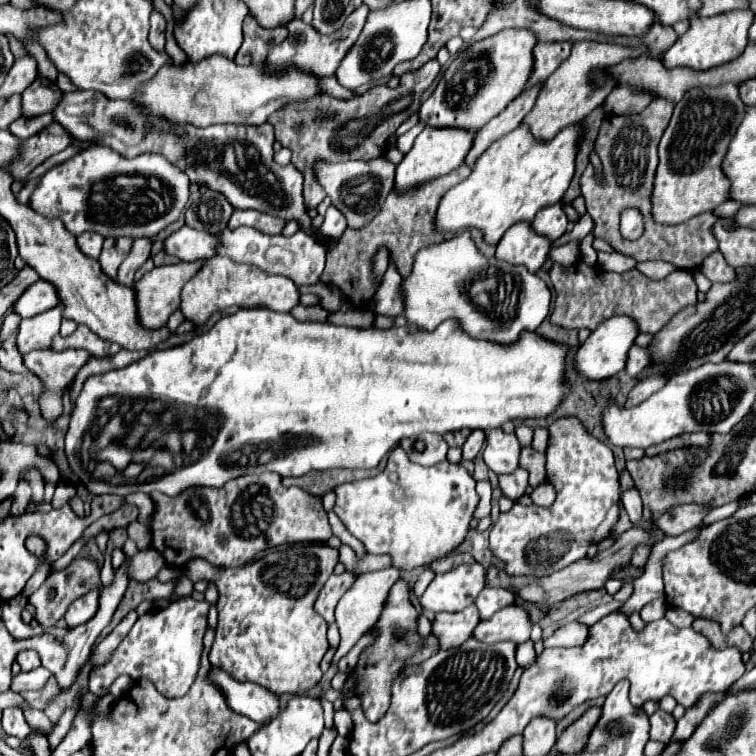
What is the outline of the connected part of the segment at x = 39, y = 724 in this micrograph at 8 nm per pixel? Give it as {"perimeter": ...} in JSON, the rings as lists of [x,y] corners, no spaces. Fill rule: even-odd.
{"perimeter":[[[18,706],[18,708],[22,708],[24,718],[26,718],[26,722],[28,722],[28,726],[30,726],[30,728],[42,728],[48,733],[52,731],[54,724],[43,711],[32,708],[24,708],[22,706]]]}

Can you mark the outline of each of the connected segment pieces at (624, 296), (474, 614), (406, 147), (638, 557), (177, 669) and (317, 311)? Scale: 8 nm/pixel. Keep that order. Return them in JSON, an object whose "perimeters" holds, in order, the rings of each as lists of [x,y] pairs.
{"perimeters":[[[[554,264],[550,270],[550,280],[556,290],[556,306],[552,312],[552,324],[564,326],[564,328],[588,328],[594,330],[602,320],[612,318],[616,314],[630,316],[638,332],[654,334],[662,324],[666,324],[676,312],[680,312],[686,306],[696,304],[696,284],[690,276],[690,272],[676,270],[668,274],[664,280],[650,280],[642,276],[638,270],[614,274],[614,272],[566,272],[560,264]]],[[[470,604],[458,614],[448,614],[448,612],[436,614],[432,632],[438,638],[440,648],[454,648],[472,636],[478,622],[480,622],[480,614],[476,606]]],[[[418,123],[412,129],[397,138],[396,147],[406,154],[413,146],[416,137],[423,131],[424,124]]],[[[640,544],[640,546],[636,546],[636,548],[634,548],[630,564],[632,564],[634,568],[644,568],[644,566],[646,566],[648,556],[650,556],[650,548],[648,548],[648,546],[644,546],[644,544]]],[[[182,598],[162,610],[152,610],[140,616],[134,628],[130,630],[130,634],[122,640],[118,650],[112,654],[112,660],[90,674],[90,692],[100,698],[108,694],[110,686],[118,676],[128,674],[134,680],[138,676],[150,678],[156,690],[166,698],[184,696],[190,684],[194,682],[194,676],[200,666],[202,636],[208,630],[206,618],[208,618],[206,600],[196,602],[192,598]]],[[[318,304],[316,306],[294,306],[290,310],[290,314],[296,318],[296,320],[316,320],[316,322],[324,322],[328,318],[328,312],[324,308],[320,308]]]]}

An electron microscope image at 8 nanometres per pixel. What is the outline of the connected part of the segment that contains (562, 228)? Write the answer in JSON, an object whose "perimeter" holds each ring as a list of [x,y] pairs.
{"perimeter":[[[562,202],[542,208],[542,210],[534,216],[532,226],[534,226],[534,230],[536,230],[538,234],[550,238],[552,242],[558,240],[558,238],[566,232],[566,226],[568,226],[568,218],[566,218],[566,214],[564,214],[564,210],[562,210]]]}

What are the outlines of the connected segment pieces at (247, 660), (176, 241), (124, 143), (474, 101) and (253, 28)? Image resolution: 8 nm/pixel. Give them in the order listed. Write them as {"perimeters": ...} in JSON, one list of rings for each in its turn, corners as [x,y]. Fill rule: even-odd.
{"perimeters":[[[[294,544],[286,550],[274,550],[242,568],[212,568],[212,564],[206,564],[204,560],[186,564],[186,568],[182,570],[192,582],[214,582],[220,594],[218,628],[210,650],[210,664],[224,668],[236,680],[260,684],[276,696],[300,694],[314,688],[322,678],[320,660],[328,650],[328,624],[314,612],[314,600],[336,564],[338,550],[326,544]]],[[[182,226],[180,230],[166,238],[164,248],[170,256],[176,256],[186,262],[208,260],[218,254],[218,238],[208,232]]],[[[78,90],[64,94],[60,104],[52,110],[54,122],[58,122],[74,140],[96,140],[108,148],[114,148],[120,156],[134,158],[142,152],[158,152],[182,172],[194,184],[206,184],[208,188],[226,196],[236,210],[258,210],[282,220],[296,220],[300,230],[312,232],[312,218],[302,196],[302,174],[292,166],[280,166],[274,162],[274,130],[270,124],[218,124],[210,128],[176,126],[166,120],[146,118],[132,102],[110,100],[98,92]],[[84,104],[82,114],[66,114],[66,106]]],[[[502,30],[490,38],[484,38],[480,42],[474,42],[466,46],[464,50],[454,56],[454,62],[448,66],[448,70],[442,74],[438,86],[426,98],[420,106],[420,122],[424,122],[430,128],[448,128],[448,126],[462,126],[468,130],[480,130],[488,120],[492,120],[496,114],[500,114],[526,86],[530,72],[534,68],[534,46],[536,36],[530,30]]],[[[252,14],[246,16],[244,20],[244,42],[240,50],[236,52],[234,62],[244,66],[244,64],[262,64],[268,56],[268,50],[276,44],[280,44],[288,36],[286,28],[274,28],[266,30],[262,28]]]]}

